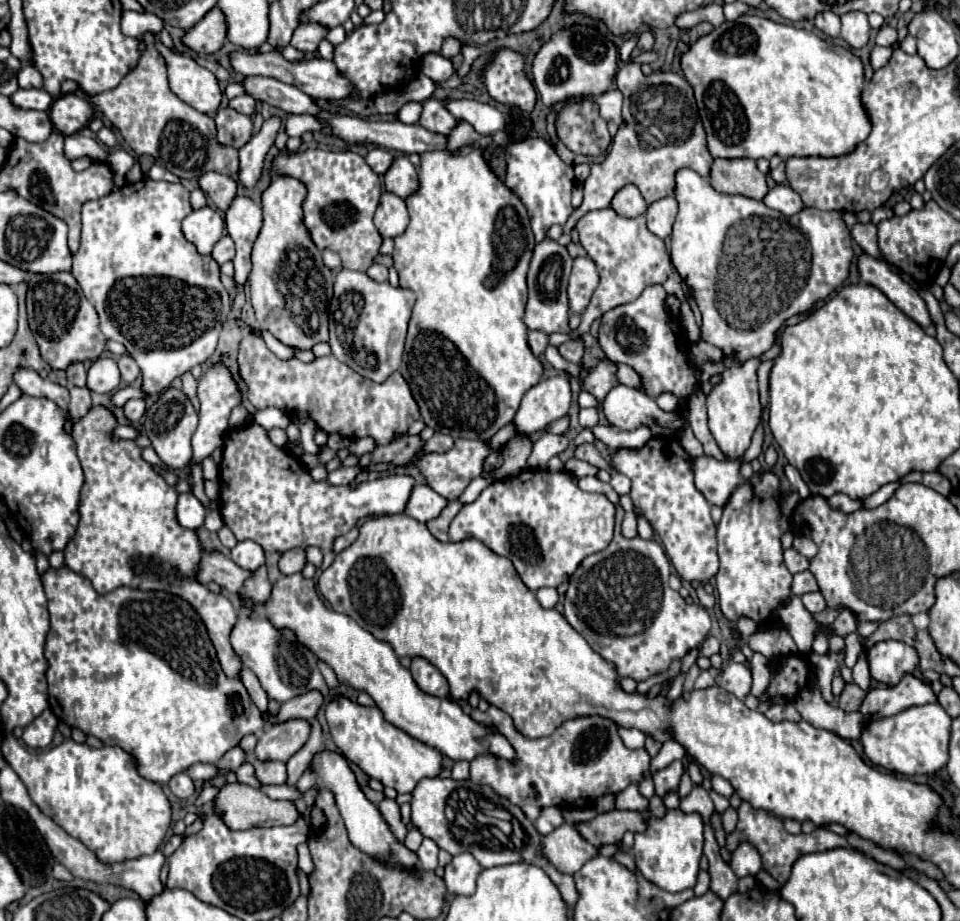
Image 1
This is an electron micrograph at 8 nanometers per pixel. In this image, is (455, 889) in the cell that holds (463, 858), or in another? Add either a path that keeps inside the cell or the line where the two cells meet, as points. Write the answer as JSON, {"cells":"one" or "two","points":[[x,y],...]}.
{"cells":"one","points":[[461,874]]}

